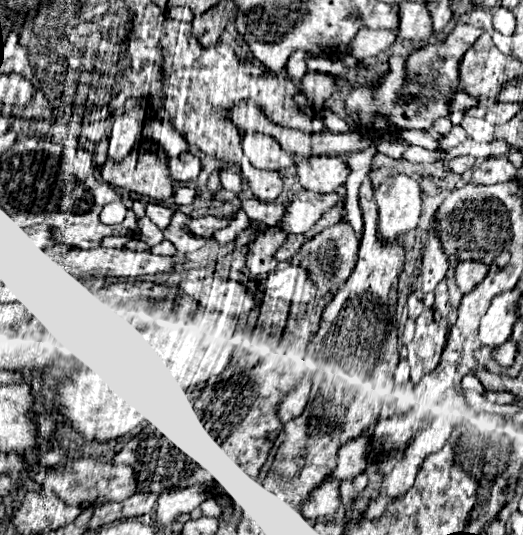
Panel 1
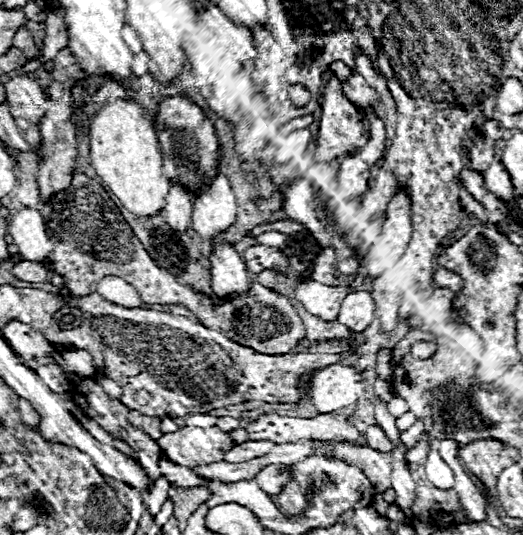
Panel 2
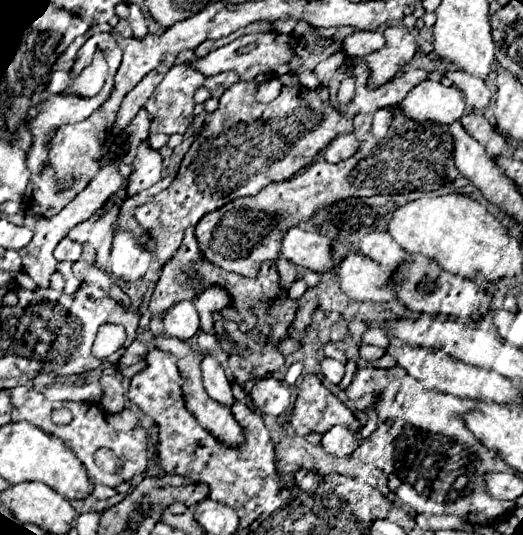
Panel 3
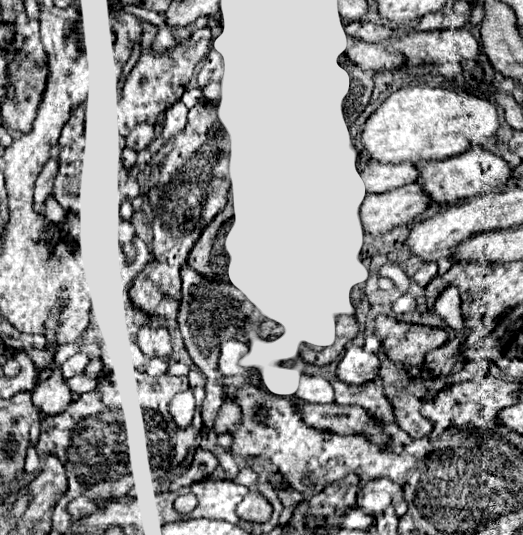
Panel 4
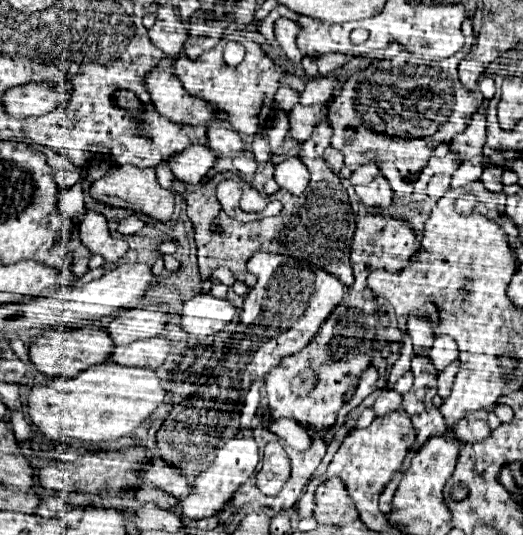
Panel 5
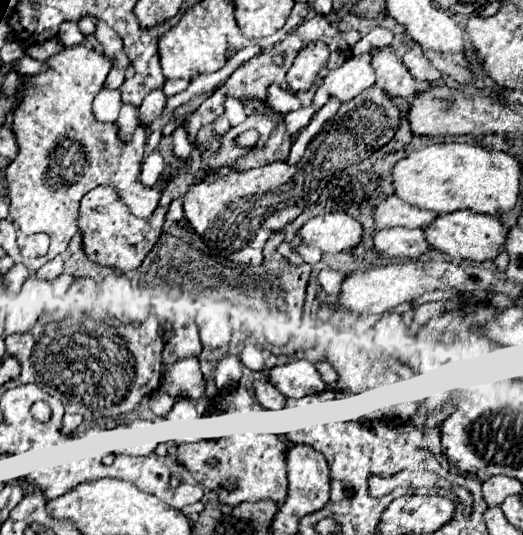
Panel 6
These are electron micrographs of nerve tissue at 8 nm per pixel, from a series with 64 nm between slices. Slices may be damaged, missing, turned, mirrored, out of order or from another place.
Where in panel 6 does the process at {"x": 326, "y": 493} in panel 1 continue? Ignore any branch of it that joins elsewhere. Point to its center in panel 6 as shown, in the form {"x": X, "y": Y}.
{"x": 322, "y": 5}

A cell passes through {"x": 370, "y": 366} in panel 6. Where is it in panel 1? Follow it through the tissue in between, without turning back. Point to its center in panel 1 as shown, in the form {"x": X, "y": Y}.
{"x": 146, "y": 172}

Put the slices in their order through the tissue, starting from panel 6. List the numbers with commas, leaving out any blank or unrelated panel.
6, 5, 4, 3, 2, 1

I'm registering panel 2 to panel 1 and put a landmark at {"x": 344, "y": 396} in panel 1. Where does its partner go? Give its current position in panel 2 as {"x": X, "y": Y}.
{"x": 127, "y": 349}

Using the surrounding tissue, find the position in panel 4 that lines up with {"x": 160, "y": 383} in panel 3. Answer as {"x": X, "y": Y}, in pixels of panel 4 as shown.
{"x": 250, "y": 419}

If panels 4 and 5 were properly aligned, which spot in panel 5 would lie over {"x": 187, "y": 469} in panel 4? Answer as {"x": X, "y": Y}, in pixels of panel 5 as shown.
{"x": 353, "y": 70}

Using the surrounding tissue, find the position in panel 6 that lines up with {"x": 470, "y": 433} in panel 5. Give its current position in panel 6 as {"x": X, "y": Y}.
{"x": 107, "y": 27}

